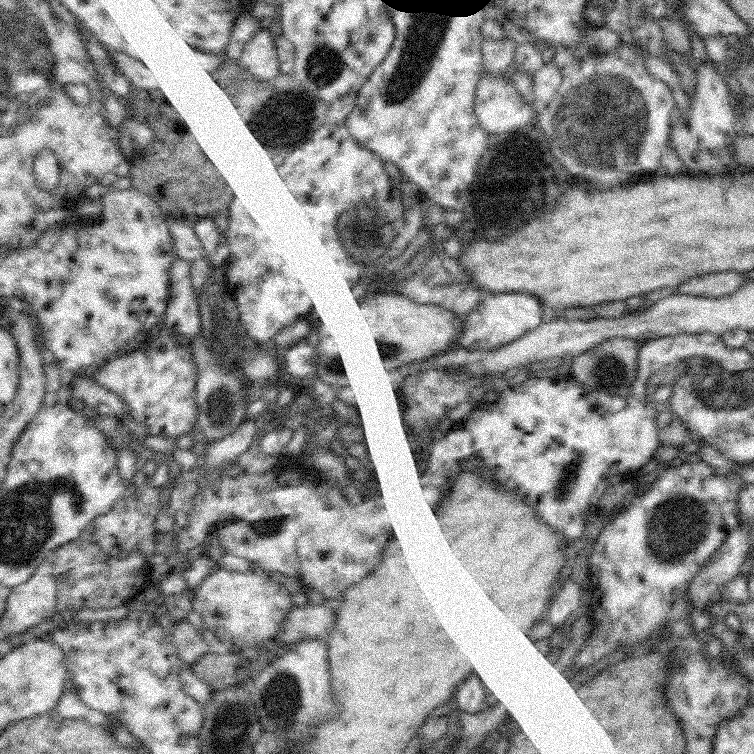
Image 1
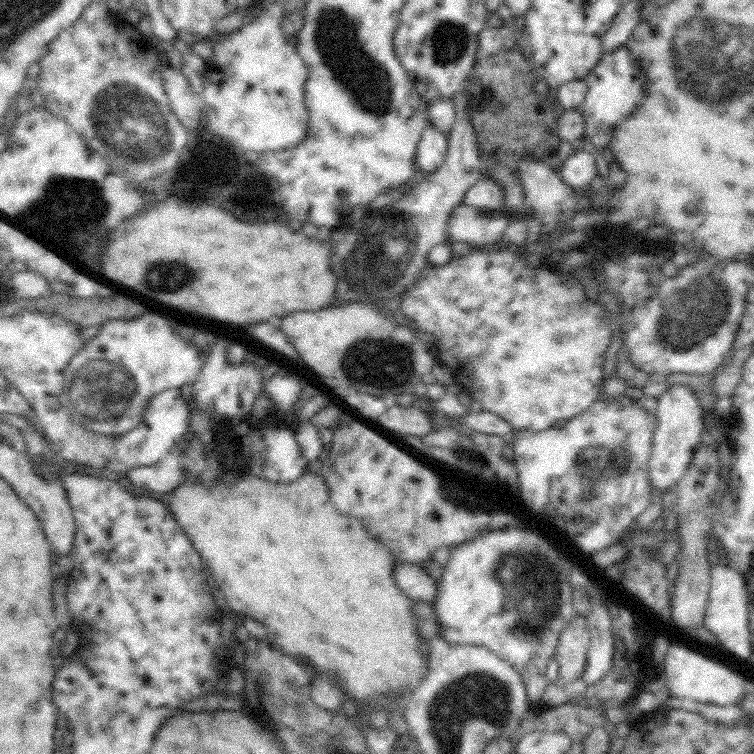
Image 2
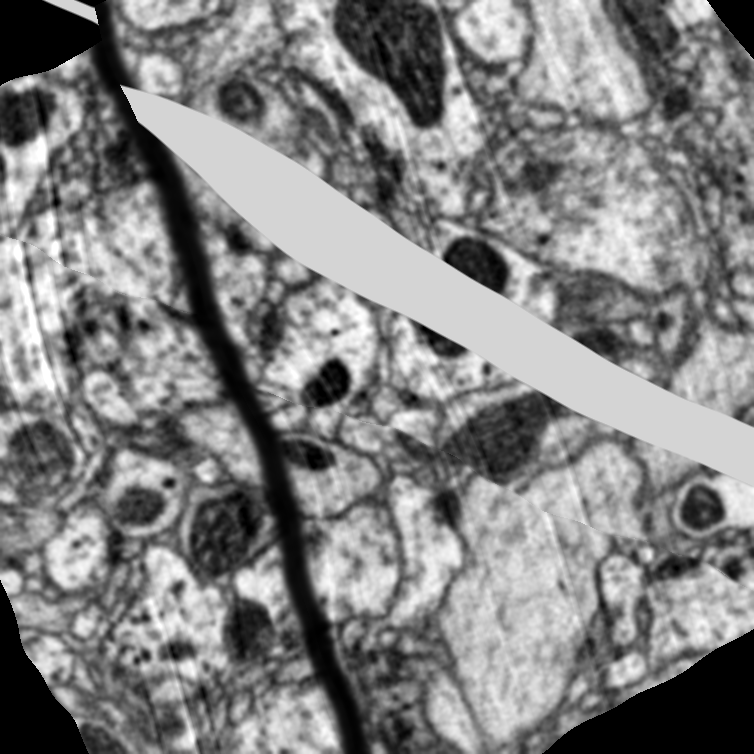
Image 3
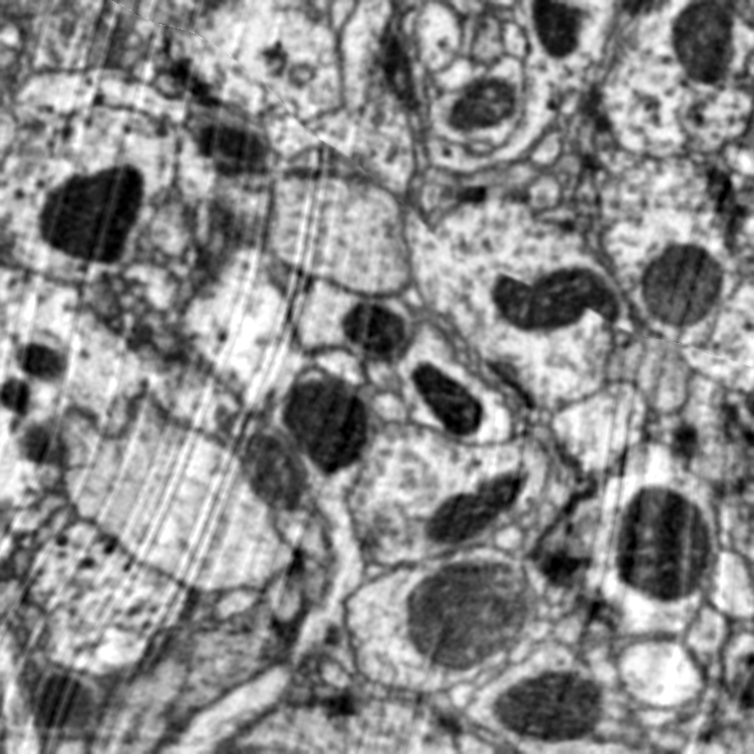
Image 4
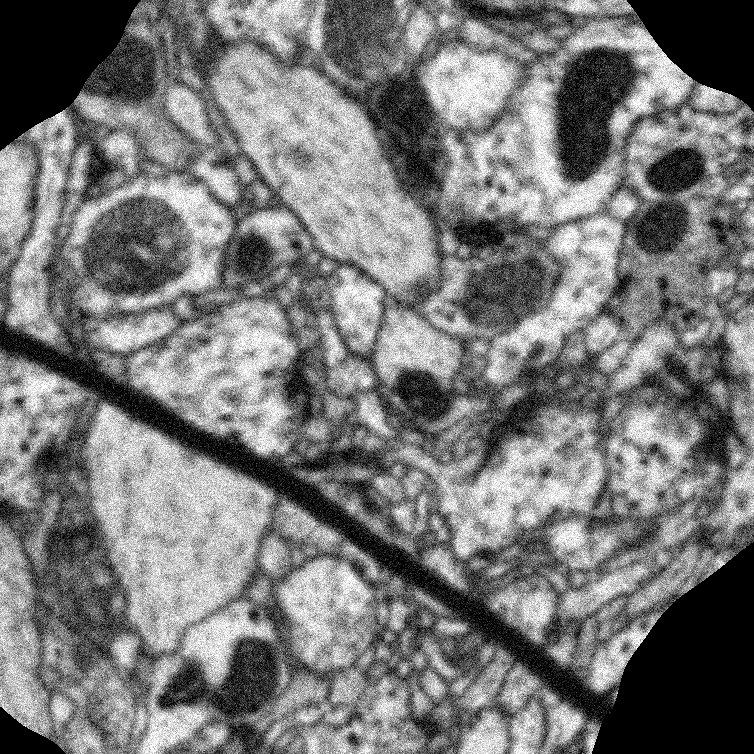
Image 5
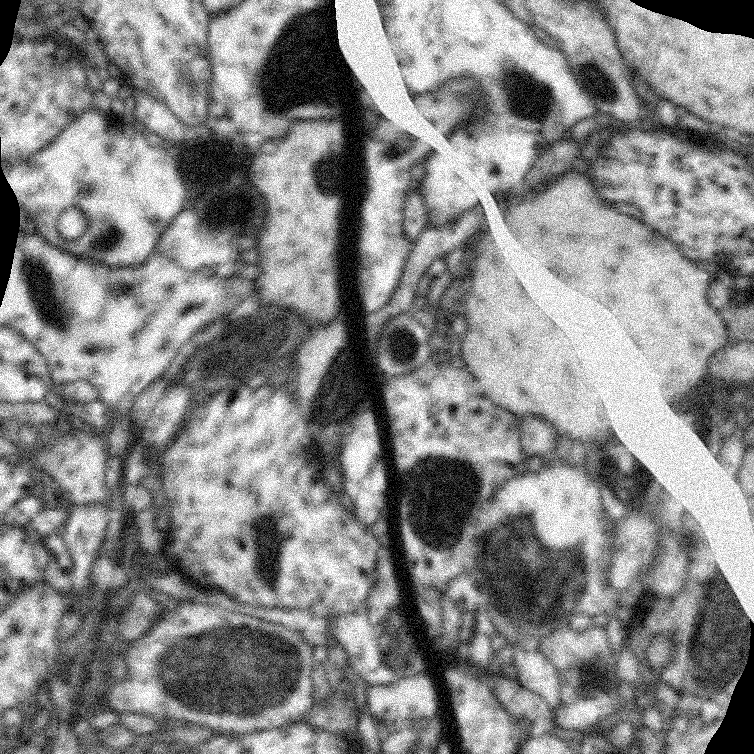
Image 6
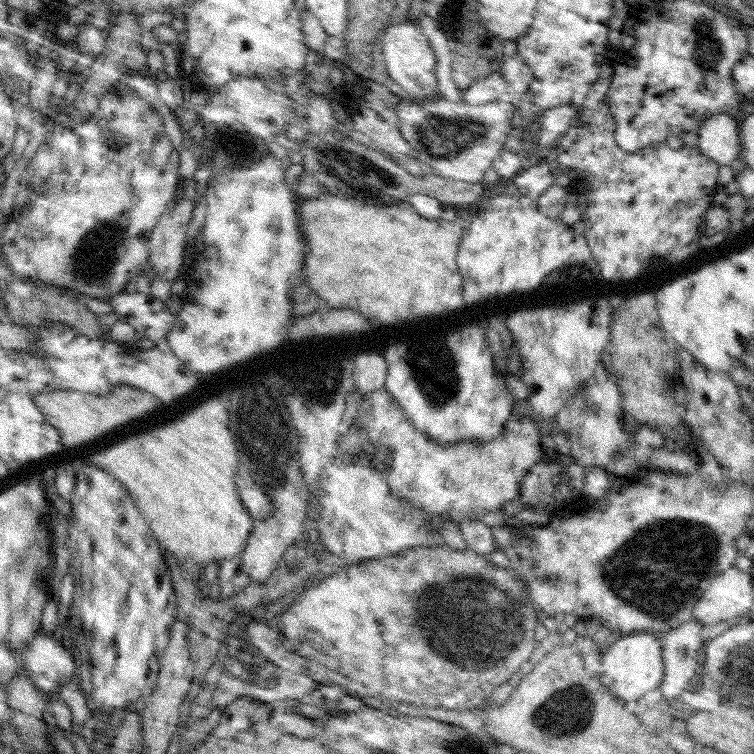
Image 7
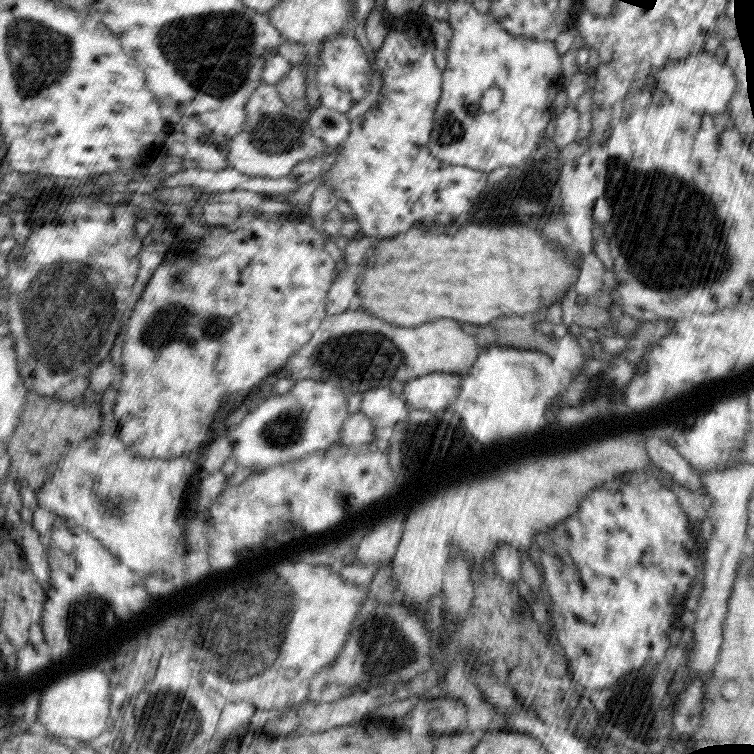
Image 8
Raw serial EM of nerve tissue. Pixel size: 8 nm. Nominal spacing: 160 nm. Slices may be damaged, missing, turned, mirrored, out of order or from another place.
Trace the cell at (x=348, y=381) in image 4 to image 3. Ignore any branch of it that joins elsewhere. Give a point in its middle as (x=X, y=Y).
(x=324, y=418)

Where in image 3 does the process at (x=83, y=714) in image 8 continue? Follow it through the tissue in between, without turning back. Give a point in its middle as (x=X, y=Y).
(x=495, y=28)

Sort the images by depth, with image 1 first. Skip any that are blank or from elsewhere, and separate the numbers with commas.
1, 5, 2, 6, 8, 4, 7, 3

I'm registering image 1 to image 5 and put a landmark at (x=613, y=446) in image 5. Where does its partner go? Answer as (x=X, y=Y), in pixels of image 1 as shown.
(x=148, y=302)

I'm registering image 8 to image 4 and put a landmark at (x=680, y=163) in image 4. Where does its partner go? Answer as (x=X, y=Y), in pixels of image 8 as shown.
(x=71, y=178)

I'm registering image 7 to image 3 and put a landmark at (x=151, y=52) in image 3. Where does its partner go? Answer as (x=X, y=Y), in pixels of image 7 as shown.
(x=733, y=336)

